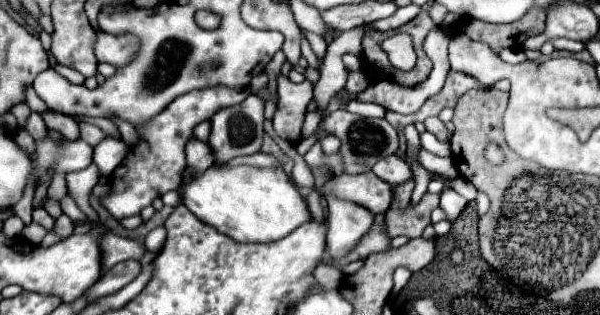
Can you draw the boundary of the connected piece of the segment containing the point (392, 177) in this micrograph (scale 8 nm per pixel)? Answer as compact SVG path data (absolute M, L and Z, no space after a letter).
M389 155L381 161L375 163L373 167L373 173L379 175L383 181L387 181L389 185L397 185L397 183L403 183L405 179L413 179L413 173L409 169L407 163L403 163L397 155Z

